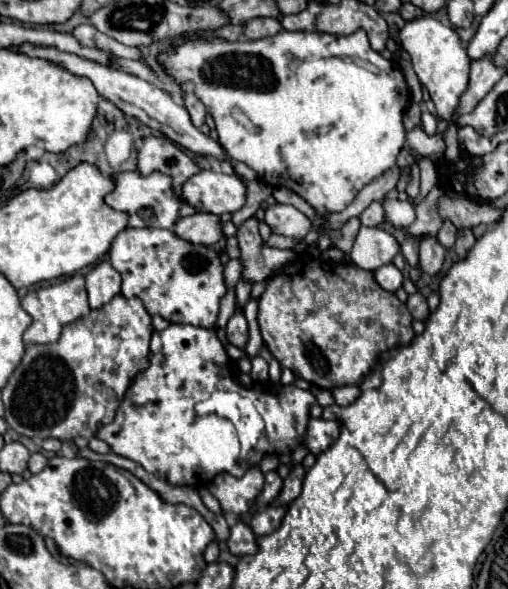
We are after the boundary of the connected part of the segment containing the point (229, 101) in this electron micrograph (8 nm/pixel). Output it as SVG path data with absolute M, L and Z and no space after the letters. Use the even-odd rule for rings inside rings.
M282 29L280 33L276 33L272 37L264 37L264 39L256 39L256 41L226 41L220 37L214 37L214 39L196 37L196 39L184 39L182 43L172 43L172 45L164 47L158 53L156 61L174 79L174 83L178 83L178 85L194 83L194 93L206 105L210 115L214 117L218 141L226 149L226 155L230 155L232 161L242 161L248 167L252 167L260 175L260 179L266 181L270 187L286 187L286 189L298 193L302 199L306 199L318 211L318 215L324 215L324 211L340 211L340 207L346 207L348 203L352 203L352 199L356 197L356 193L364 185L368 185L370 181L374 181L384 171L388 171L396 165L396 157L404 145L406 131L402 125L402 113L410 103L408 85L404 81L402 71L396 69L396 63L386 61L380 53L370 49L370 43L368 43L368 37L364 31L356 31L352 35L338 37L338 35L308 33L308 31L290 33L290 31ZM236 109L242 113L242 117L234 115Z

